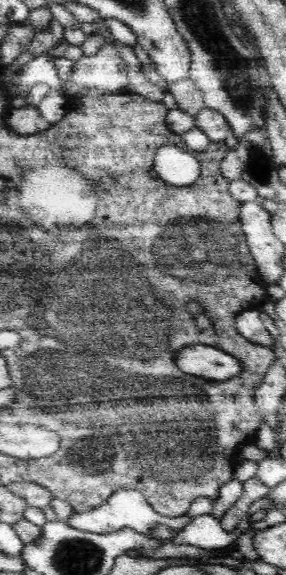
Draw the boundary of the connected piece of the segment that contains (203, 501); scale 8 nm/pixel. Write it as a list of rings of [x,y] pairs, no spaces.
[[[121,487],[118,491],[113,492],[111,496],[101,506],[87,512],[73,512],[73,516],[65,523],[69,523],[71,527],[85,532],[94,532],[97,534],[111,534],[117,532],[121,528],[130,528],[137,532],[137,534],[145,534],[149,537],[149,532],[157,526],[166,526],[172,530],[183,530],[189,521],[197,516],[204,514],[215,514],[212,510],[216,498],[209,498],[208,496],[199,496],[197,500],[193,500],[193,504],[189,506],[187,514],[183,515],[162,515],[155,512],[155,509],[148,503],[148,500],[134,488]]]

